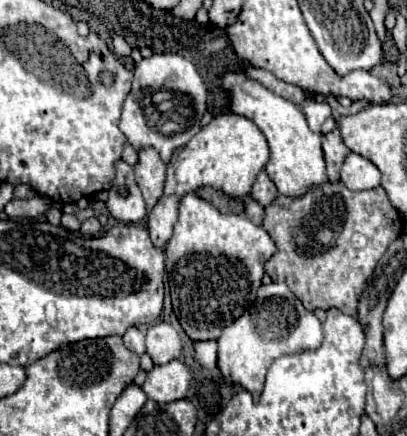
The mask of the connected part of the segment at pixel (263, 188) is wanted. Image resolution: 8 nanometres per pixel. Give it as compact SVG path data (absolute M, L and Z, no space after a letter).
M262 170L258 176L256 176L256 182L252 186L252 196L256 198L256 202L260 202L262 206L268 206L274 202L278 190L274 186L274 182L268 178L268 174Z

